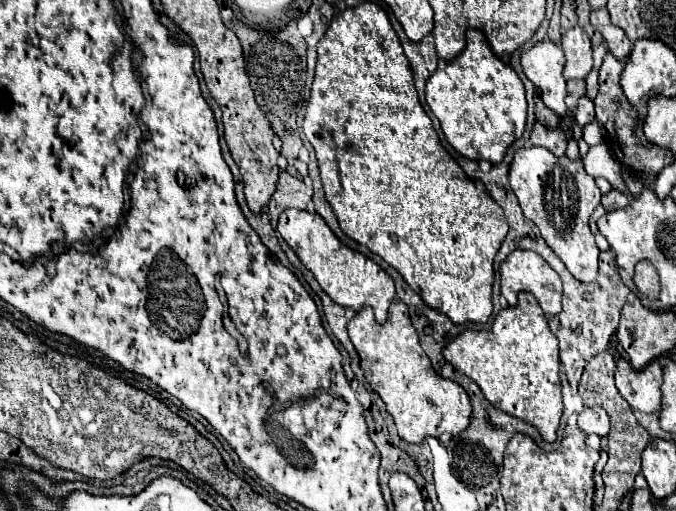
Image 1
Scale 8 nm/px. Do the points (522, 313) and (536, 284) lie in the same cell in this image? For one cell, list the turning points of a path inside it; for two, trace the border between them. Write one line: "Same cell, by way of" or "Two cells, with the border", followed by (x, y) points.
Two cells, with the border (510, 306), (516, 306), (518, 295), (521, 292), (527, 291), (532, 293), (538, 300), (547, 318)

